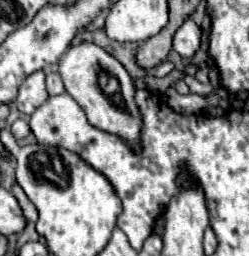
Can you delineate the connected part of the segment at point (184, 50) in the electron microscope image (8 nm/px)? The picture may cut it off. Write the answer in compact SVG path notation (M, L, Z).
M189 18L173 38L173 50L183 58L193 58L201 46L201 28Z

